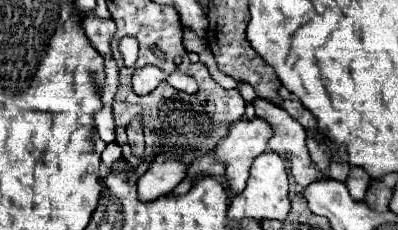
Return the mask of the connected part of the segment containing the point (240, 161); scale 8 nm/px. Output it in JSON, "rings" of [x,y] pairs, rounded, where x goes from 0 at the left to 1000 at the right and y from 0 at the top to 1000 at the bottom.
{"rings":[[[603,522],[578,557],[578,583],[543,635],[543,696],[568,722],[568,800],[588,843],[603,843],[618,809],[628,722],[638,687],[668,661],[668,626],[683,591],[683,557],[673,530]]]}

